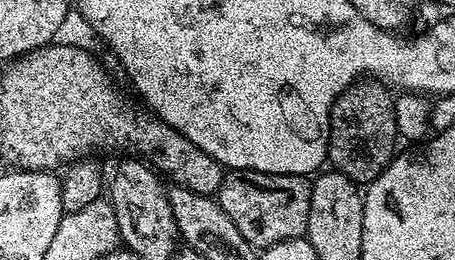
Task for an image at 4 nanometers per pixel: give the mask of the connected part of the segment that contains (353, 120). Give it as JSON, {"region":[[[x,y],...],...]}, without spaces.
{"region":[[[358,79],[337,96],[329,112],[328,160],[333,160],[334,170],[346,173],[355,183],[374,181],[395,156],[393,148],[399,134],[393,106],[395,97],[388,88],[388,84],[377,79]]]}

